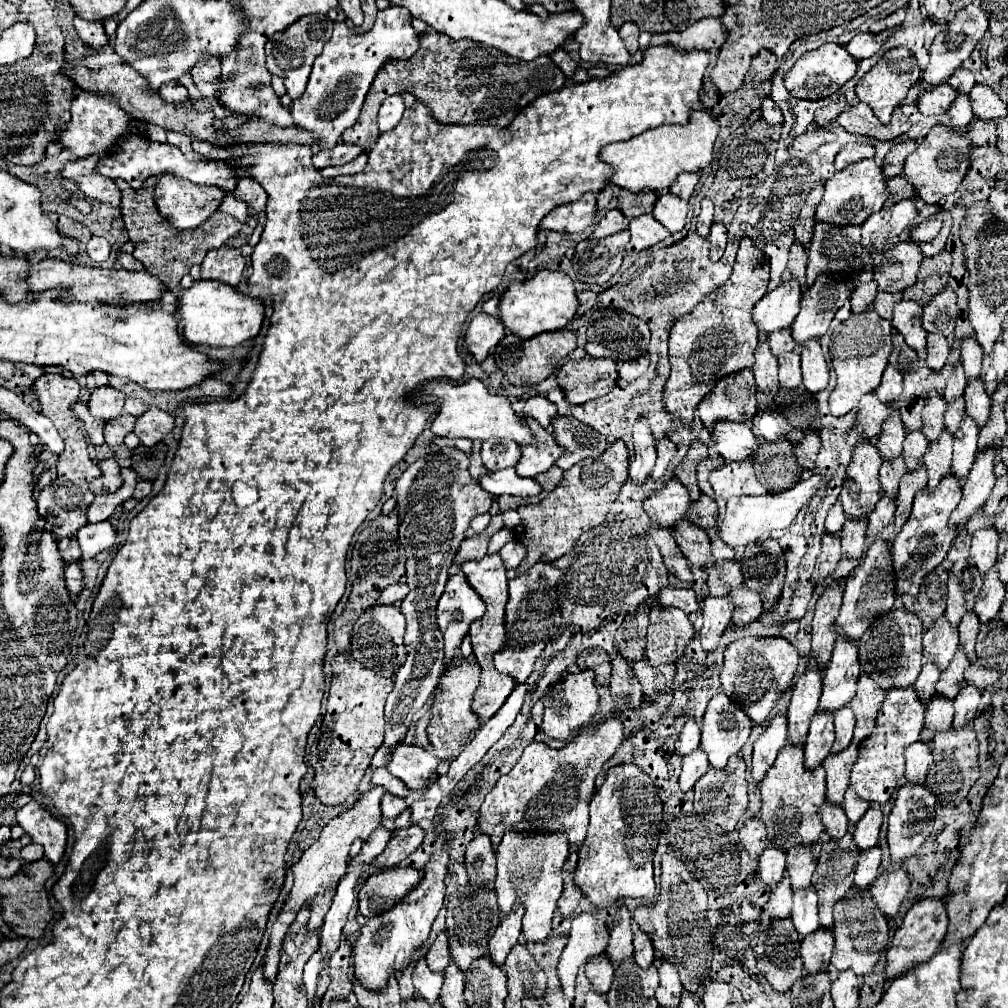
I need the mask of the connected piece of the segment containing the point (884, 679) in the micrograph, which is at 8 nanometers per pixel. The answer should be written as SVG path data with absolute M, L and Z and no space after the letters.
M896 606L880 614L858 642L862 670L868 672L868 676L872 676L872 680L884 690L912 686L922 668L922 632L922 620L904 606Z

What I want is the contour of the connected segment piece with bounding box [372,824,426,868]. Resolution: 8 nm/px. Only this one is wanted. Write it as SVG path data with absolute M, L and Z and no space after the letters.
M410 826L406 830L396 830L396 836L388 842L388 848L372 862L378 868L392 868L398 866L404 858L408 858L424 840L426 832L420 826Z

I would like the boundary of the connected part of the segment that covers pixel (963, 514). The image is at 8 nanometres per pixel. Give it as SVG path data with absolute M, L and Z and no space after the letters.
M990 444L988 448L978 450L974 466L964 480L964 494L960 504L956 506L956 512L952 512L952 526L960 526L968 522L968 518L980 510L990 496L996 476L994 476L994 458L996 458L996 444Z

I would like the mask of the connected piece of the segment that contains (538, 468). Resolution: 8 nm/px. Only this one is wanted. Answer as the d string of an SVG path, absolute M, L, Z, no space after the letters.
M526 420L526 424L532 430L534 442L520 446L522 456L514 468L518 476L534 478L536 474L546 472L556 462L556 458L564 454L564 448L560 448L554 442L554 436L546 428L540 428L540 424L536 424L534 420Z

